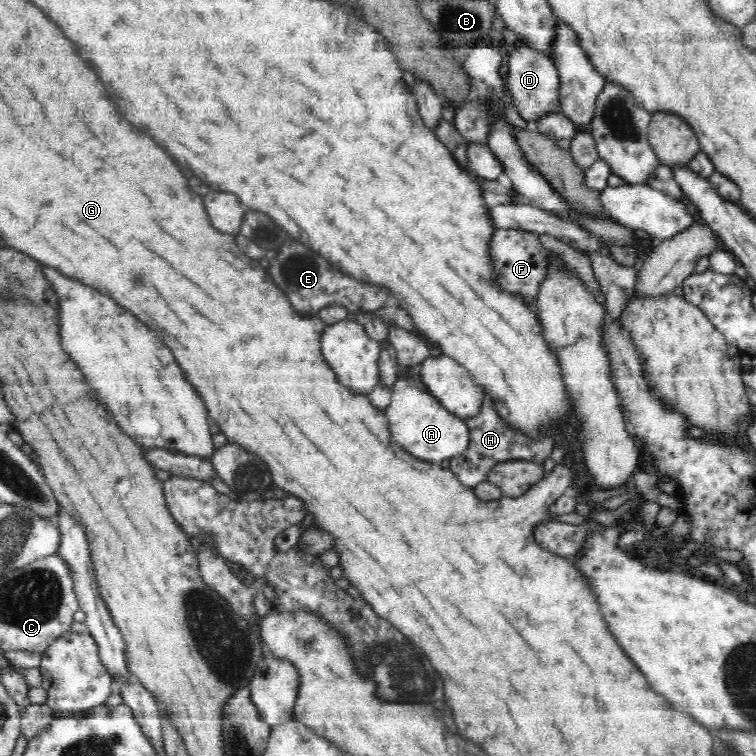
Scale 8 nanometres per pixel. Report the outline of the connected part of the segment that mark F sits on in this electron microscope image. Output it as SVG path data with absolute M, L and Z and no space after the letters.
M495 229L488 253L494 265L494 283L502 291L520 295L526 304L536 303L539 284L545 276L545 248L538 235L524 229Z

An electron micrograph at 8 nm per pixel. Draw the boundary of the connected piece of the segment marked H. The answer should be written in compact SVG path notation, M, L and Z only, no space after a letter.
M491 397L488 400L484 398L480 413L473 418L466 419L465 422L470 432L470 444L468 449L454 457L456 465L451 464L449 470L462 485L471 489L483 481L487 481L488 474L498 463L510 460L529 460L536 464L543 464L543 461L550 457L554 448L552 437L532 440L512 432L512 428L508 428L508 425L498 417Z

